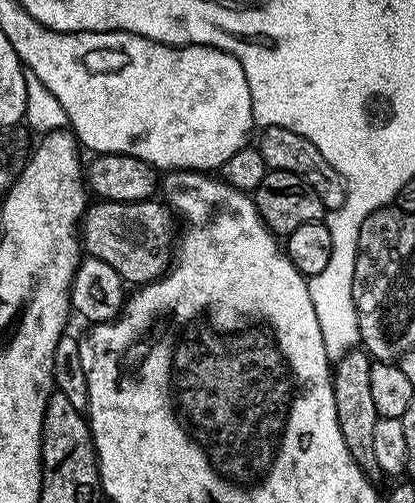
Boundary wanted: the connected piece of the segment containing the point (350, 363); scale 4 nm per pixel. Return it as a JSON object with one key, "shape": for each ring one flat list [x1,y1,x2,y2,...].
{"shape":[[364,348,352,349,336,358,333,374,333,394,335,395,335,415,339,419,339,432,343,435,343,443,347,443,347,451,359,463,359,467,370,479,382,476,379,462,375,459,374,428,377,422,375,402,371,396,371,367,373,361]]}

